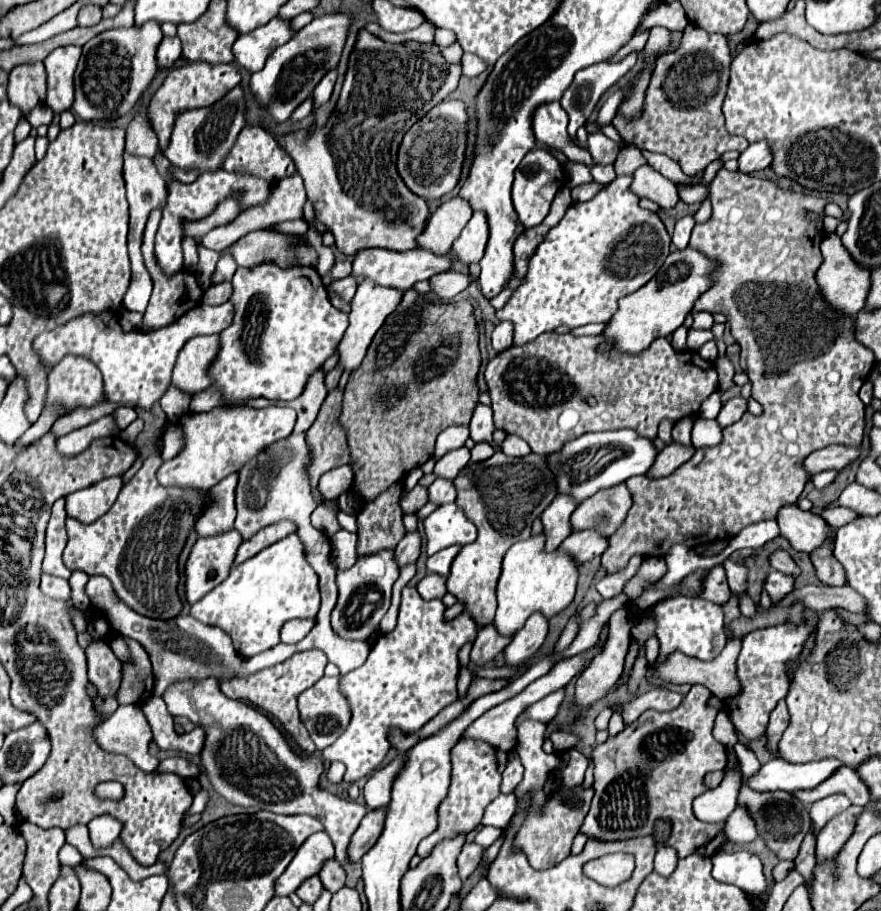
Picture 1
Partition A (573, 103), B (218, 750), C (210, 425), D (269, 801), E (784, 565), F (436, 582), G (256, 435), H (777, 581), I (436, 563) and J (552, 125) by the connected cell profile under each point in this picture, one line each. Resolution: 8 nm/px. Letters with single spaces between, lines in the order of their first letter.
A
B D
C G
E
F
H
I
J

